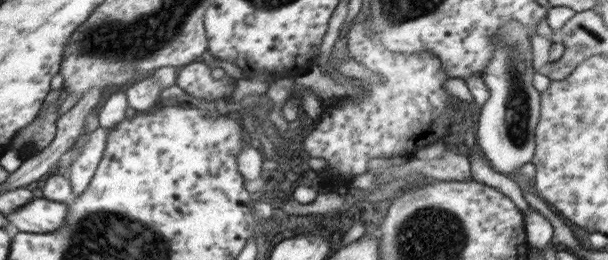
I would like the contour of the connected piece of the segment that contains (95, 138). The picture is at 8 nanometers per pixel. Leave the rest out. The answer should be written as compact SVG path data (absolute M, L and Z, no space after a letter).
M99 126L93 132L89 132L87 143L70 165L69 177L74 197L80 196L92 180L105 149L108 131L109 128Z

